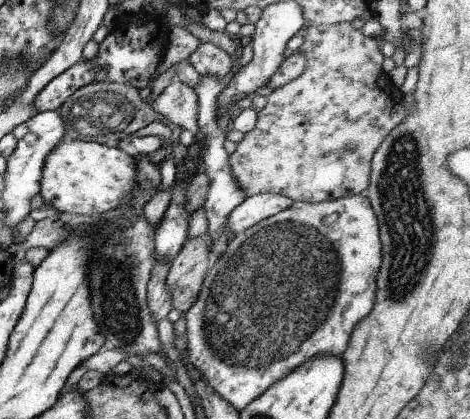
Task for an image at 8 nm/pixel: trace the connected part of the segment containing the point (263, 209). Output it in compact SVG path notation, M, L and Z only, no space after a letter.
M260 193L249 196L228 214L224 228L233 237L257 222L290 208L290 204L294 204L294 201L282 194Z

